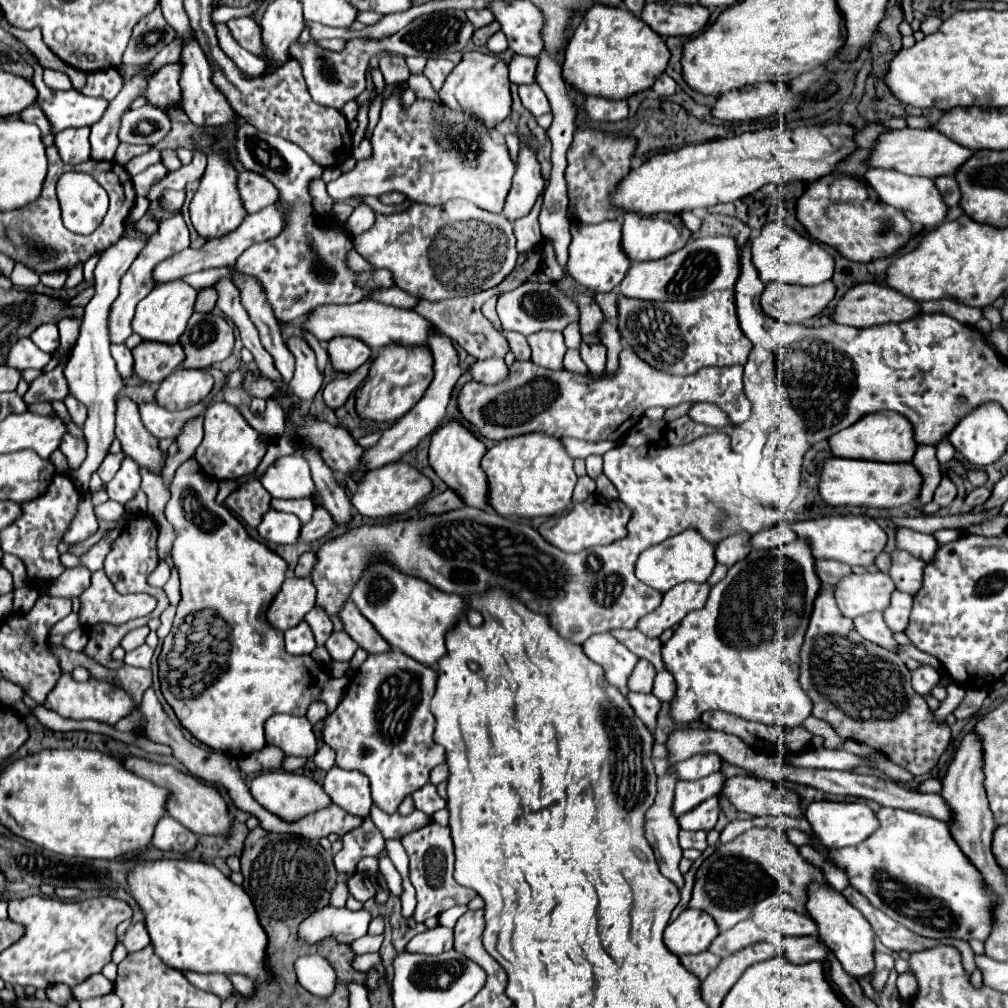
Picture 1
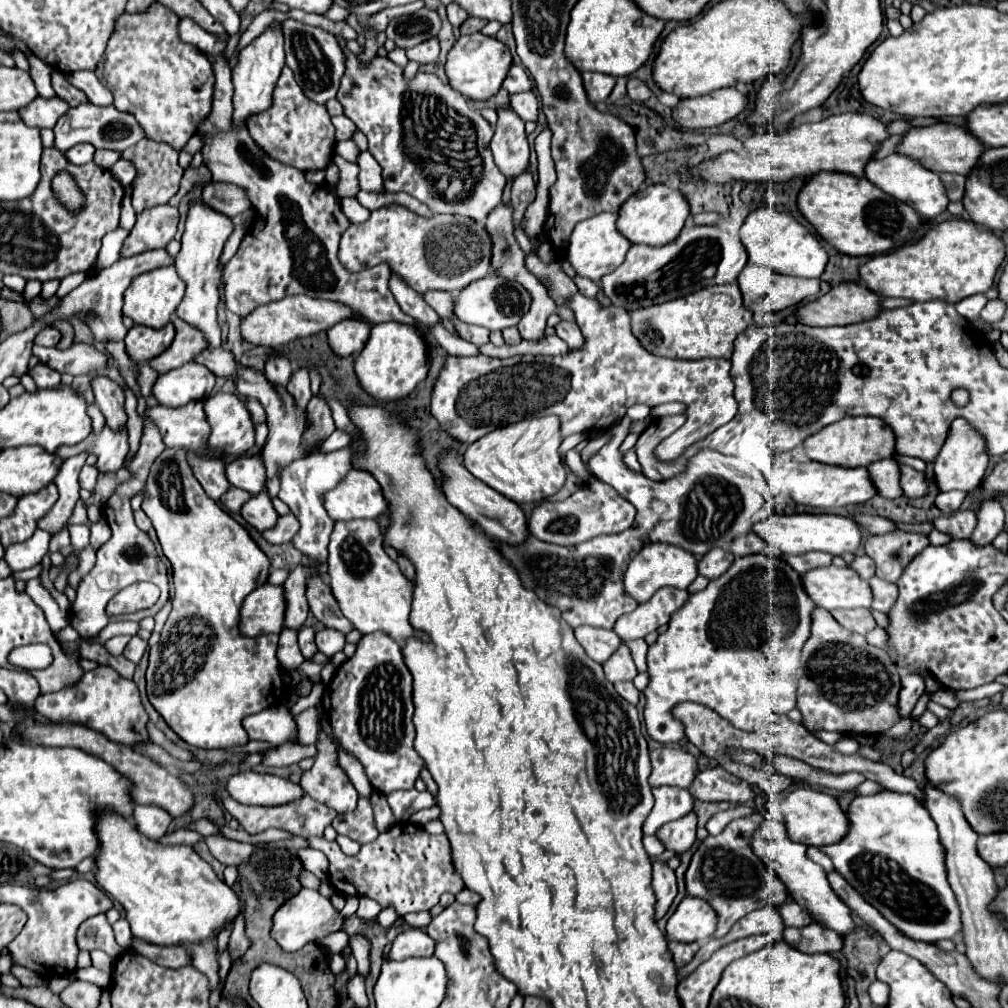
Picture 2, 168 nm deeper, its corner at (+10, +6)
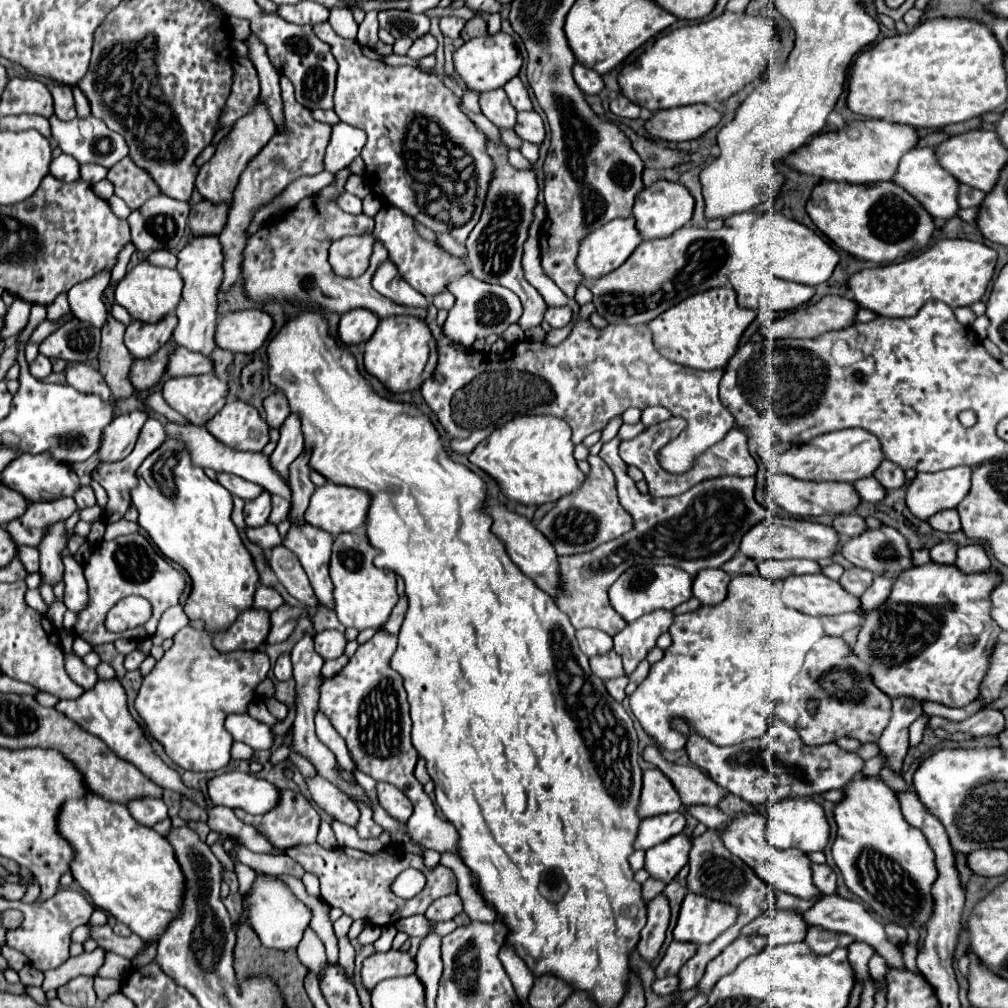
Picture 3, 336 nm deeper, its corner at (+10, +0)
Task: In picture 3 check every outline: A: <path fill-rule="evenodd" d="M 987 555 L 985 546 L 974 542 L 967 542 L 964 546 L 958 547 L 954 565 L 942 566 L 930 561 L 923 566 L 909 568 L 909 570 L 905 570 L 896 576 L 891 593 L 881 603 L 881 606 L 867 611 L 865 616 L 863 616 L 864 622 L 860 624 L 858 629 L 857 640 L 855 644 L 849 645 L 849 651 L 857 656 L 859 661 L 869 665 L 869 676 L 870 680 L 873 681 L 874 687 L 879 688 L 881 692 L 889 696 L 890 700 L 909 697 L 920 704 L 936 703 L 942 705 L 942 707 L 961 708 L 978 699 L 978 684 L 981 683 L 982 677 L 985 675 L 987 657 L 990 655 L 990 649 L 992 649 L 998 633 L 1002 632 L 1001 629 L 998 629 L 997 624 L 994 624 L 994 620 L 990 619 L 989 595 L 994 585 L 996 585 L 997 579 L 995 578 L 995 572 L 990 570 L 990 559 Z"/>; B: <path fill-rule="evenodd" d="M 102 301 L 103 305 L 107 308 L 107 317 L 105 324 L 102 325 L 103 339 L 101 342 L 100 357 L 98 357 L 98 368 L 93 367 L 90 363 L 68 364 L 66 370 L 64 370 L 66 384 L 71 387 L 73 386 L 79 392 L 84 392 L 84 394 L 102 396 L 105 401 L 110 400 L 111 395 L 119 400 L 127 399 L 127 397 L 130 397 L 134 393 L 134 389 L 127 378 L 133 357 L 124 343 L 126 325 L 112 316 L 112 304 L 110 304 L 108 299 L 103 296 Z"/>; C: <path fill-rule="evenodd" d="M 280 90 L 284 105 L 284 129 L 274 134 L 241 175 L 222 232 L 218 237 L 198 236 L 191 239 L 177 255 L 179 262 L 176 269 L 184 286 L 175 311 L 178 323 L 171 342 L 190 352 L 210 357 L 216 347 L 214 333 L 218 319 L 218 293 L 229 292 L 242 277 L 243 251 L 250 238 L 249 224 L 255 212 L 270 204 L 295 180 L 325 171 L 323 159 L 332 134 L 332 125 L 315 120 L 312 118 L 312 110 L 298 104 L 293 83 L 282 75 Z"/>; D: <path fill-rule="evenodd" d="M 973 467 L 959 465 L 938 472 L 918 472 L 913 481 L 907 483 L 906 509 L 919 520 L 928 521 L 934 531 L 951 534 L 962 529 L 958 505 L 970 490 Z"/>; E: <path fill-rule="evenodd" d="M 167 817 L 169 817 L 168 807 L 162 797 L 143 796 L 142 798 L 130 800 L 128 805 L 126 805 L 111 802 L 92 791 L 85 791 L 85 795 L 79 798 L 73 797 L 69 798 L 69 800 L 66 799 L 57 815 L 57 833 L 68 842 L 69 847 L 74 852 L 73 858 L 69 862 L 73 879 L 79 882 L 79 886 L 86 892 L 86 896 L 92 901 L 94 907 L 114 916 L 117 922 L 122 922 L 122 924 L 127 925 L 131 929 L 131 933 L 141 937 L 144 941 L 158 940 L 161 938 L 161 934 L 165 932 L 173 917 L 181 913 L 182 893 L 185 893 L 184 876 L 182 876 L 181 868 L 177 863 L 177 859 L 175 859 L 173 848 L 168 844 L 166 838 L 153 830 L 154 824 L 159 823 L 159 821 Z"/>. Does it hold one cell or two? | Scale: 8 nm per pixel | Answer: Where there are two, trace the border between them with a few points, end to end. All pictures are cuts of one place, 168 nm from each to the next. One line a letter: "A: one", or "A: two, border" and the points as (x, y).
A: two, border (953, 565), (963, 574), (979, 574), (982, 571), (990, 570)
B: two, border (98, 368), (104, 381), (112, 394)
C: two, border (218, 237), (217, 239), (222, 251), (222, 276), (217, 288), (218, 292)
D: two, border (956, 509), (947, 508), (938, 511), (928, 521)
E: two, border (127, 805), (126, 808), (129, 813), (137, 821), (152, 827)

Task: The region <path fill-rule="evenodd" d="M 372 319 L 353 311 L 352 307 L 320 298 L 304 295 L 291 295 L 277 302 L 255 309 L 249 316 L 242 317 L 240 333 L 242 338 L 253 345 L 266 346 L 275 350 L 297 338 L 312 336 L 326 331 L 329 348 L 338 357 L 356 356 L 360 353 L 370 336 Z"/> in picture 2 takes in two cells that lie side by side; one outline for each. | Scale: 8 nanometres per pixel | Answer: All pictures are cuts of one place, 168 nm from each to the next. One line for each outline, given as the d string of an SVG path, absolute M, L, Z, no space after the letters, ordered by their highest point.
M291 295L277 302L266 304L255 309L249 316L242 317L240 333L242 338L253 345L266 346L275 350L276 347L283 347L297 338L320 334L329 330L341 321L357 319L369 324L372 327L375 323L372 319L360 314L360 311L353 311L352 307L320 298L311 298L304 295Z
M341 321L326 330L327 342L332 353L338 357L356 356L365 348L370 331L369 324L363 321Z

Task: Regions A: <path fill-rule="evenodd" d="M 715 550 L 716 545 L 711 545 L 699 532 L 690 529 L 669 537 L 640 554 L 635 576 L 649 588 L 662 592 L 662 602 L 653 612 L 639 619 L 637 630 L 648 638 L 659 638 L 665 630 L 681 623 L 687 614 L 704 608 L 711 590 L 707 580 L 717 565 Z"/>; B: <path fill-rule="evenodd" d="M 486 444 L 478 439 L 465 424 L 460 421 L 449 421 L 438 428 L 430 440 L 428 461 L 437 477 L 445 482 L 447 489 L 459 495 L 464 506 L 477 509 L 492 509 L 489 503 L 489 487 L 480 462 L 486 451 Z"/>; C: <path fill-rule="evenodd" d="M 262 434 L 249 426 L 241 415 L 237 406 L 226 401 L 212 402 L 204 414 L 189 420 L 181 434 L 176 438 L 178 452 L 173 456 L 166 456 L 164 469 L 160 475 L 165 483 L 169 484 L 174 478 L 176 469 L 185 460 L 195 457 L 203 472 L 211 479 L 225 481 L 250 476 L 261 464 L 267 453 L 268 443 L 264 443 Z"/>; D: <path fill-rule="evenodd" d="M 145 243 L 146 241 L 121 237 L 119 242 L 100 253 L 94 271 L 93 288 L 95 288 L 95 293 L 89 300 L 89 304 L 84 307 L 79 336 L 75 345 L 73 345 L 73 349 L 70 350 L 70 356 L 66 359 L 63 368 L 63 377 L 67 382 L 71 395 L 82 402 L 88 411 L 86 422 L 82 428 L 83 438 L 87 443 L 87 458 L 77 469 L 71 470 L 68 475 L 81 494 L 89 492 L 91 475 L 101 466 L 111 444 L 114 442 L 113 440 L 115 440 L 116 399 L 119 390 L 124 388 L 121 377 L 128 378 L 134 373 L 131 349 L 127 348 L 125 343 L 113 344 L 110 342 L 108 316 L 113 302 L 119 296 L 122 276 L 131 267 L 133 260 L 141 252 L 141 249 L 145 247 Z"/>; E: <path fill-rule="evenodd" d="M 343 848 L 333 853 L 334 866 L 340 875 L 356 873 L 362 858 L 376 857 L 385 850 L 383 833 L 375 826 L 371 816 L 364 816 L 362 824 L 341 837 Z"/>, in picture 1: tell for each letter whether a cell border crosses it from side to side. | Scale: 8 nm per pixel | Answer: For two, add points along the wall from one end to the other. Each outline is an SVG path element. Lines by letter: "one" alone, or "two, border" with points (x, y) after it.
A: two, border (706, 583), (683, 581), (662, 593)
B: one
C: two, border (204, 414), (204, 434), (193, 454), (194, 456)
D: two, border (113, 344), (111, 346), (112, 356), (115, 367), (121, 376)
E: one

